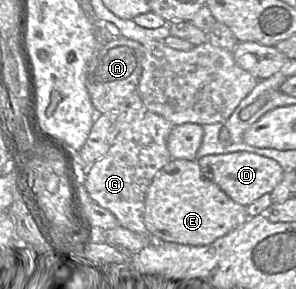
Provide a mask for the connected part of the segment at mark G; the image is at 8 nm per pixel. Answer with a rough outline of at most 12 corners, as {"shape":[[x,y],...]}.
{"shape":[[146,111],[118,133],[84,187],[148,236],[145,196],[172,159],[173,127]]}

